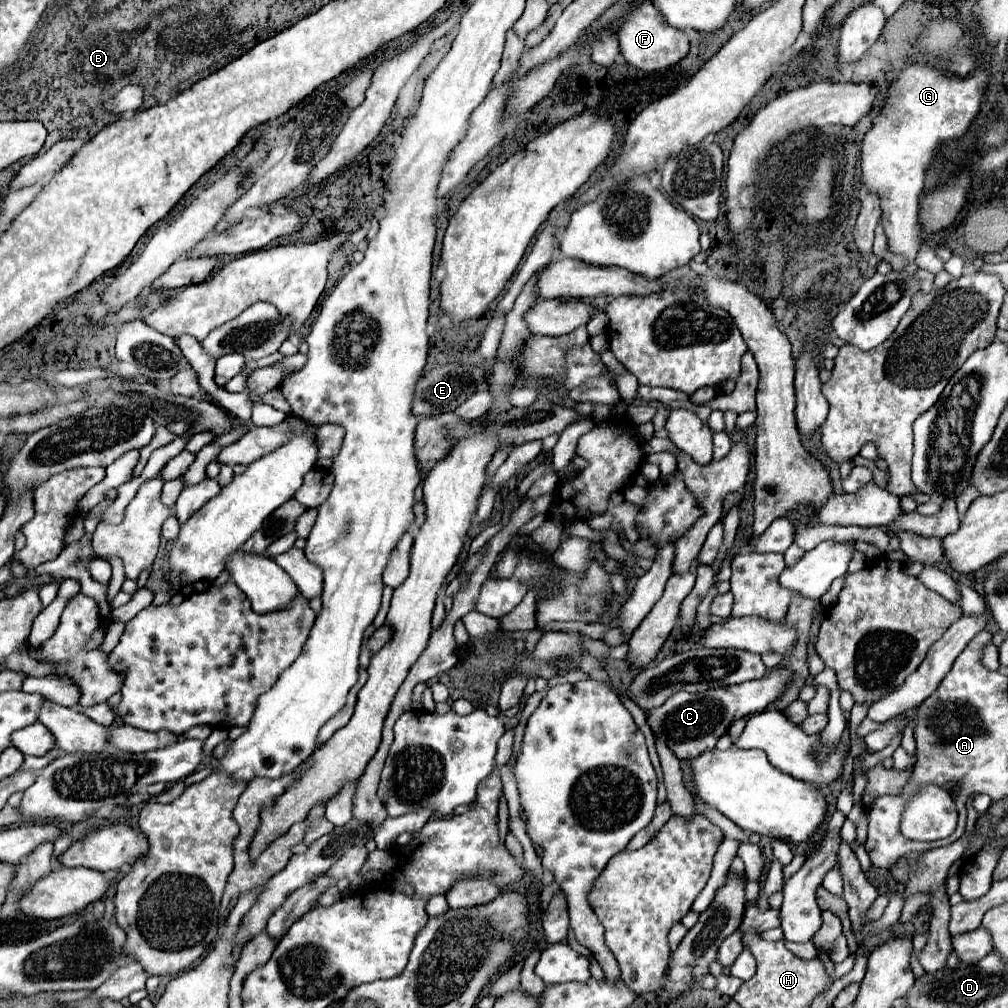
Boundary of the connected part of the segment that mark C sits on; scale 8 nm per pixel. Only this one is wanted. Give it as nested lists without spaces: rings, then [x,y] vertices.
[[[773,668],[761,680],[751,680],[751,682],[743,682],[737,686],[711,688],[705,694],[679,692],[675,696],[671,696],[661,708],[651,710],[647,716],[647,724],[651,726],[651,730],[657,738],[665,740],[665,744],[673,750],[673,754],[679,760],[695,758],[705,750],[713,750],[717,740],[723,734],[727,734],[729,726],[735,720],[755,714],[755,712],[763,712],[769,702],[773,702],[775,698],[781,696],[789,676],[791,676],[789,670]]]

